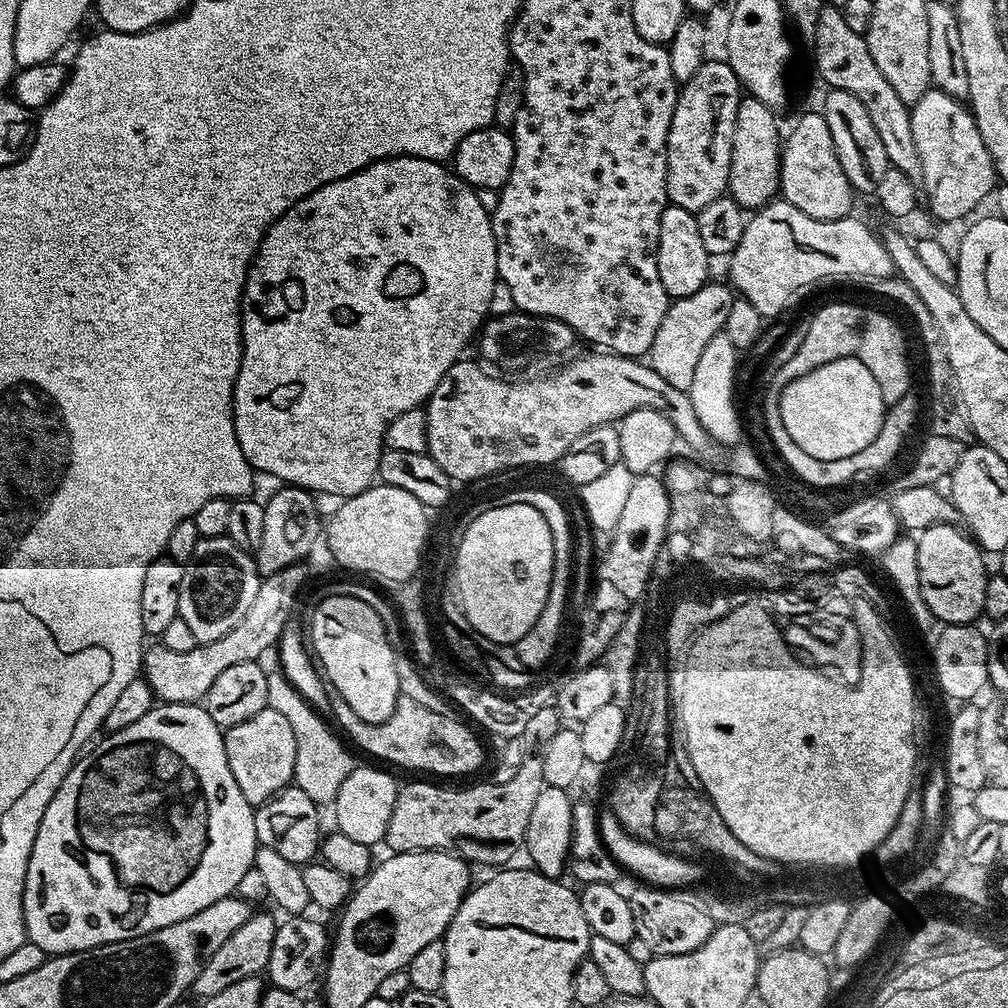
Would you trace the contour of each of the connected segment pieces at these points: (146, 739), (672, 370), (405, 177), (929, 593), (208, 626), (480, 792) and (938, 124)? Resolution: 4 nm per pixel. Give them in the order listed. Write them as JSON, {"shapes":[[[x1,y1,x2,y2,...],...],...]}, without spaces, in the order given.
{"shapes":[[[160,702,143,718,138,718,138,722,126,726,126,730,107,733,103,738,105,740,92,753,89,751,81,755,72,765,62,786,58,786,58,794,50,798,50,806,46,806,46,814,42,814,38,834,34,838,24,879,24,930,30,943,42,946,45,954,81,952,110,942,138,938,154,930,162,930,162,926,174,926,174,922,182,922,182,918,190,918,206,910,206,906,233,895,242,876,256,862,258,845,254,830,254,805,242,798,242,790,238,790,238,782,234,782,234,774,230,774,230,762,226,762,224,732,203,706,199,703]],[[709,282,694,290,694,294,673,299,666,310,666,318,662,318,658,326,658,334,654,334,652,348,646,357,647,363,655,372,662,374,670,386,678,386,678,390,687,392,691,388,694,369,698,366,702,350,706,350,710,338,723,333,734,299,733,289,724,284]],[[390,156,387,160,379,160,370,166,366,166,362,170,358,170,354,174,350,174,346,178,338,178,338,182,330,182,326,186,322,186,318,190,314,190,310,194,306,194,306,198,302,198,298,202,294,202,294,206,290,206,290,210,286,210,286,214,282,214,272,223,264,232,262,242,258,246,256,256,252,259,252,264,248,268,248,277,244,283,244,297,240,299,240,341,242,342,242,358,240,359,240,369,238,370,238,378,232,387,232,417,234,418,234,430,238,438,238,446,242,446,242,454,248,459,248,465,257,473,265,472,268,476,280,480,285,485,293,488,304,488,313,494,325,492,328,496,340,496,339,498,347,498,349,496,357,496,359,492,365,492,367,488,373,487,374,481,378,476,378,462,380,454,384,451,384,435,390,426,390,422,394,422,394,418,398,418,398,414,406,414,406,410,414,410,421,407,431,396,432,392,438,386,438,382,442,382,442,378,446,374,446,370,450,370,450,366,454,366,456,361,461,359,464,347,468,343,473,343,474,337,479,333,482,325,485,323,486,317,489,315,488,307,490,306,490,294,494,294,494,286,498,282,496,271,498,270,498,258,496,257,496,243,494,242,494,230,492,229,492,218,489,209,484,209,484,204,479,200,477,189,470,187,465,180,460,179,455,171,444,169,443,163,434,160,423,160,417,156]],[[955,524,930,526,919,533,916,540,916,553,918,554,918,578,920,579,922,598,928,609,936,615,937,621,941,625,976,624,984,616,986,582,989,573,984,572,983,558,985,559,985,557,971,535,965,534]],[[228,535,202,538,194,546,191,561,184,565,182,590,178,590,179,616,186,622,186,626,190,626,190,631,197,642,202,644,214,642,230,630,234,630,234,626,238,626,238,622,246,618,246,610,250,610,254,598,258,598,261,579,253,553,240,549]],[[549,706,538,714,528,717,523,739,526,741,526,755,518,774,510,782,476,784,473,788,439,788,427,784,427,779,416,778,413,784,399,789,394,802,394,814,390,814,390,826,386,826,383,843,397,852,430,852,433,850,454,850,457,856,476,864,504,866,517,851,524,847,526,826,538,794,545,788,542,774,542,754,546,742,562,726,562,717,555,707]],[[930,90,922,94,917,104,911,105,910,111,910,130,914,130,914,142,922,157,922,196,928,199,927,211,937,221,971,217,971,212,987,196,989,199,998,180,990,150,986,150,986,142,982,142,982,134,972,116,971,107,950,94]]]}

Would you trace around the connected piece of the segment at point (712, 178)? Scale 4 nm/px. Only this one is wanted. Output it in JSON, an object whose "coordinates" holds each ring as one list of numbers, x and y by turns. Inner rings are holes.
{"coordinates":[[705,59,704,64,679,89,668,135,668,203,698,213,702,206,725,195,730,178,734,126,742,99,742,85,723,59]]}

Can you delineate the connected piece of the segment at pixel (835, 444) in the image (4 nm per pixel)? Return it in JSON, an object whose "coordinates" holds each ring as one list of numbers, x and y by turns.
{"coordinates":[[858,358,826,362,826,366,818,366,818,370,790,381,778,395,782,426,799,449,816,459,847,458,858,454,858,450,866,450,874,442,886,411,886,401,874,374]]}

